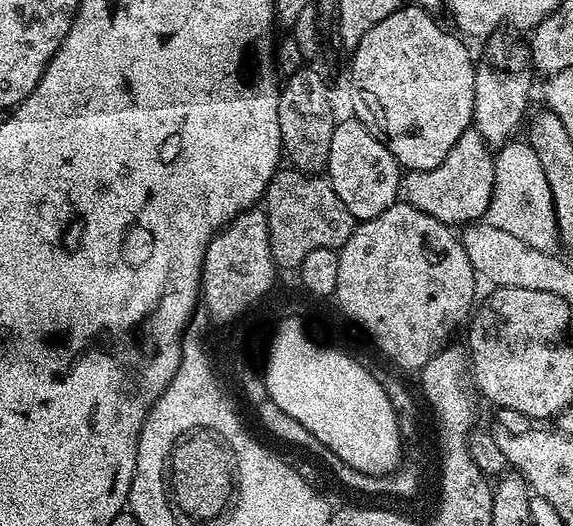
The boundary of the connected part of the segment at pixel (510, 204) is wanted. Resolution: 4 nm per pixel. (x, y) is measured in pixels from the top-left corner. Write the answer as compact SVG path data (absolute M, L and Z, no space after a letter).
M510 140L494 156L495 183L492 202L486 213L486 222L497 229L518 238L529 247L551 253L557 247L557 220L555 219L554 200L548 186L547 175L535 156L535 151L527 141Z

